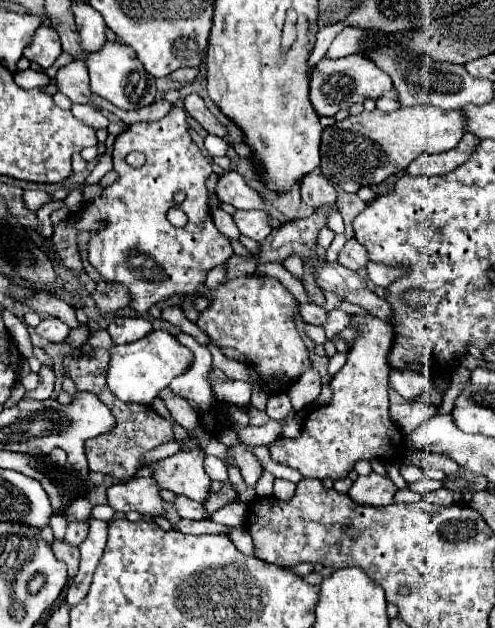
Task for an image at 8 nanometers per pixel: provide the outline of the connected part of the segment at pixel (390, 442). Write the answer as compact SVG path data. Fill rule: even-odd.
M352 315L350 327L358 329L360 335L354 339L354 343L348 351L346 365L330 381L332 391L334 391L332 401L328 405L316 407L308 413L300 437L296 437L296 439L280 437L280 439L276 439L276 443L268 445L270 457L276 463L288 465L288 467L300 471L304 477L314 477L314 479L330 477L336 481L336 479L346 477L348 471L354 469L354 463L360 459L378 457L380 461L396 461L396 459L400 459L400 455L404 451L404 435L392 423L392 419L388 415L388 373L390 373L390 367L388 367L386 355L392 347L392 339L394 339L390 323L384 323L382 319L376 319L372 315Z

